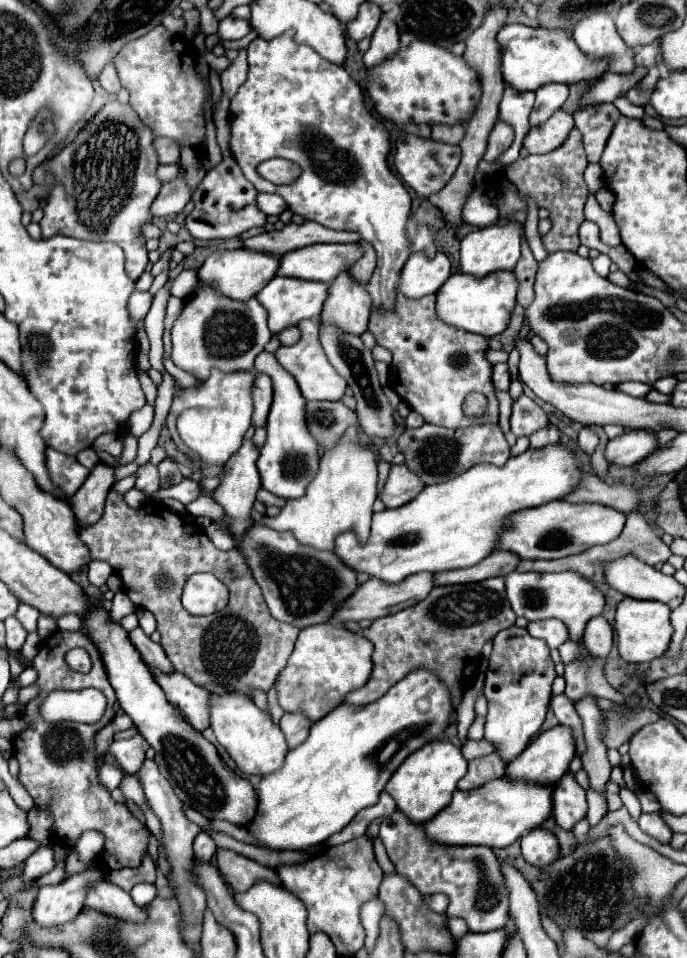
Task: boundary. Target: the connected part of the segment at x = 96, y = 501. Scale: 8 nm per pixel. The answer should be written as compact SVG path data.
M100 461L90 471L84 485L70 499L72 511L76 513L76 519L78 519L78 527L92 525L102 517L106 495L114 483L116 483L116 479L114 479L114 467L112 465Z

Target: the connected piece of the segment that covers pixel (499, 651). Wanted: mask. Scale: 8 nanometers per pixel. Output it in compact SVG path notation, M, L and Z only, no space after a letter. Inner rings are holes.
M514 625L494 637L494 651L490 655L484 683L484 695L488 699L484 739L496 745L496 753L500 753L500 759L506 765L516 759L520 751L526 749L532 735L540 731L548 711L554 677L556 671L548 645L530 637L526 629Z

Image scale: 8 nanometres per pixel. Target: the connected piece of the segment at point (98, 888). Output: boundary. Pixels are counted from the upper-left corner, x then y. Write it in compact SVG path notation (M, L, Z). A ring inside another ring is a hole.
M106 879L98 881L92 889L88 889L88 897L84 905L98 909L106 915L124 919L124 921L144 921L146 919L146 911L134 905L132 897L124 889L120 889L118 885L112 885Z

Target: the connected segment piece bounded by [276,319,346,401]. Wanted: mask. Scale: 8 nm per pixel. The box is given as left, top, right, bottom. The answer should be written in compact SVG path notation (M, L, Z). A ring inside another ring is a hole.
M306 319L306 321L300 321L298 327L302 331L302 339L292 347L278 349L276 351L278 363L284 369L288 369L288 373L292 373L292 377L296 379L300 393L306 401L324 401L324 399L326 401L338 401L338 399L342 399L344 389L346 389L346 381L344 381L344 377L340 377L336 373L336 369L330 365L326 353L322 351L322 345L318 339L318 323L312 319Z

